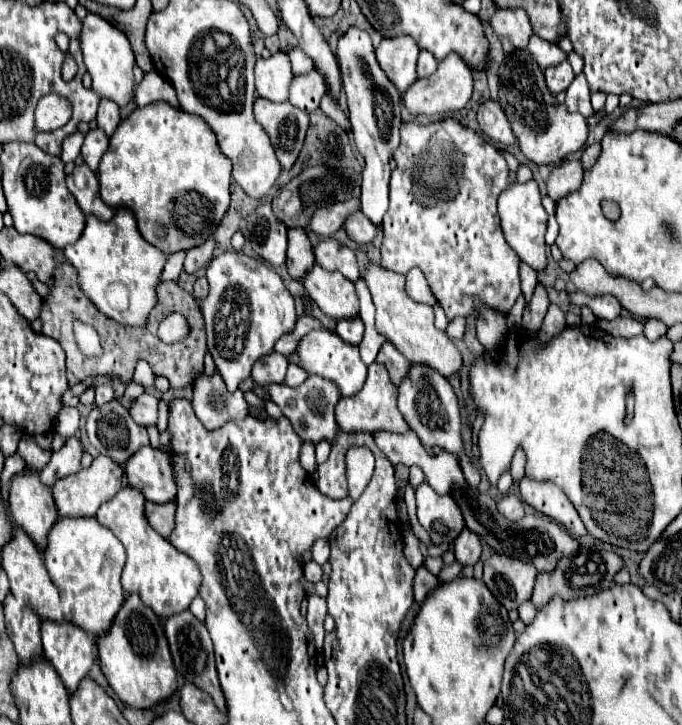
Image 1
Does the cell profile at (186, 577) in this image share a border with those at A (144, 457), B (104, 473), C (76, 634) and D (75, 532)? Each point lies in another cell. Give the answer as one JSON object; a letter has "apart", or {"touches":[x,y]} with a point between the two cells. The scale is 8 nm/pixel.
{"A":{"touches":[139,491]},"B":{"touches":[107,501]},"C":"apart","D":{"touches":[122,546]}}

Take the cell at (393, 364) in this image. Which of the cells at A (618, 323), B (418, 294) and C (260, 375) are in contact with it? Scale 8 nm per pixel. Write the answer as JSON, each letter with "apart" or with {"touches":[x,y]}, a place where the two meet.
{"A":"apart","B":"apart","C":"apart"}

